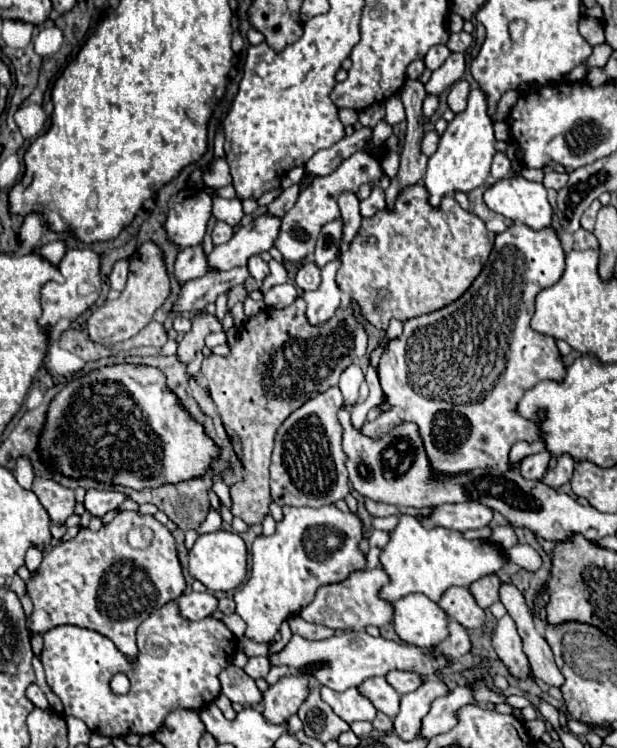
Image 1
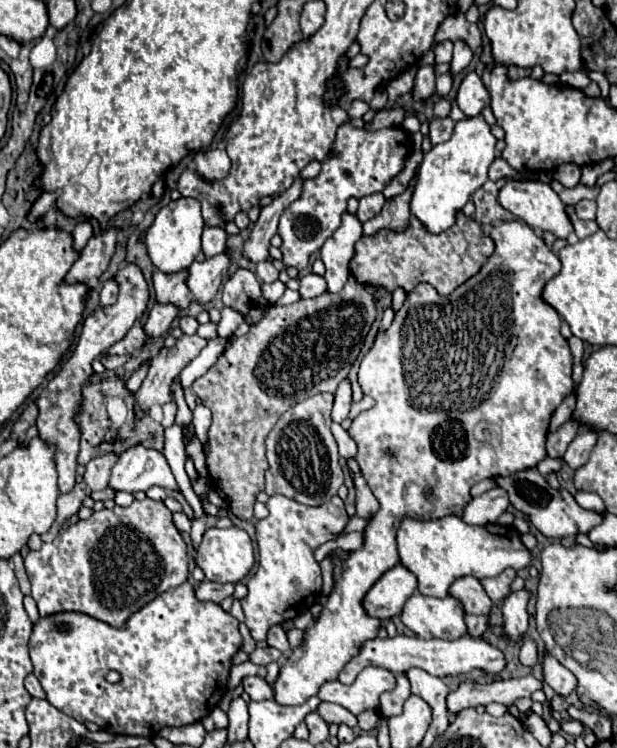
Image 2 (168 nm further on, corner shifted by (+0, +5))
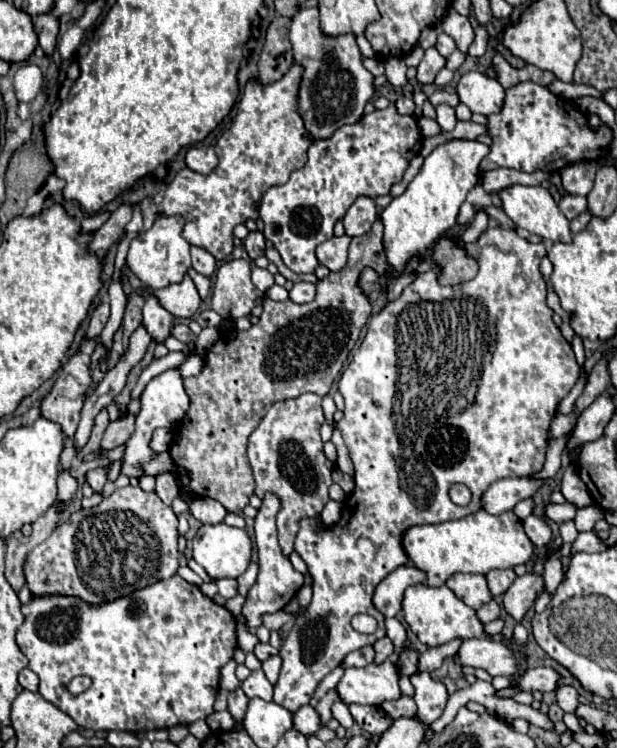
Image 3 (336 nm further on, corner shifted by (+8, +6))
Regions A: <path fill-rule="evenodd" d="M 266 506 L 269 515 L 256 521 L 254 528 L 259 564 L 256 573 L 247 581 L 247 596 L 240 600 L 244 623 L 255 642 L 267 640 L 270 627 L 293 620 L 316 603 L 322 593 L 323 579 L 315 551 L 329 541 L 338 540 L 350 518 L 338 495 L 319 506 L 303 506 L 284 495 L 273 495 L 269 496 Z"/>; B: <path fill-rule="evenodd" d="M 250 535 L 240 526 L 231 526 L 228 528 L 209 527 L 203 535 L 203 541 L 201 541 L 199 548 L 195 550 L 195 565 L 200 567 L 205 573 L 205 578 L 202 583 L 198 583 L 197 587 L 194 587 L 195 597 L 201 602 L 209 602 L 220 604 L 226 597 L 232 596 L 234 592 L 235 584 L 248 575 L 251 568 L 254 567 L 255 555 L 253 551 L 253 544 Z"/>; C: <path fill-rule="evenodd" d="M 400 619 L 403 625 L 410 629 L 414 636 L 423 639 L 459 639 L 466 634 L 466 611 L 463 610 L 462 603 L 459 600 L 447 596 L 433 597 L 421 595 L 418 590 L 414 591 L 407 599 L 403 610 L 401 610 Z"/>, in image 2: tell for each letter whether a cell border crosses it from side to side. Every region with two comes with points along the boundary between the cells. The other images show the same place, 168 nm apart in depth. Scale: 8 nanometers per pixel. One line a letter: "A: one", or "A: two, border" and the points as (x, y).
A: one
B: two, border (206, 580), (232, 582), (234, 584)
C: one

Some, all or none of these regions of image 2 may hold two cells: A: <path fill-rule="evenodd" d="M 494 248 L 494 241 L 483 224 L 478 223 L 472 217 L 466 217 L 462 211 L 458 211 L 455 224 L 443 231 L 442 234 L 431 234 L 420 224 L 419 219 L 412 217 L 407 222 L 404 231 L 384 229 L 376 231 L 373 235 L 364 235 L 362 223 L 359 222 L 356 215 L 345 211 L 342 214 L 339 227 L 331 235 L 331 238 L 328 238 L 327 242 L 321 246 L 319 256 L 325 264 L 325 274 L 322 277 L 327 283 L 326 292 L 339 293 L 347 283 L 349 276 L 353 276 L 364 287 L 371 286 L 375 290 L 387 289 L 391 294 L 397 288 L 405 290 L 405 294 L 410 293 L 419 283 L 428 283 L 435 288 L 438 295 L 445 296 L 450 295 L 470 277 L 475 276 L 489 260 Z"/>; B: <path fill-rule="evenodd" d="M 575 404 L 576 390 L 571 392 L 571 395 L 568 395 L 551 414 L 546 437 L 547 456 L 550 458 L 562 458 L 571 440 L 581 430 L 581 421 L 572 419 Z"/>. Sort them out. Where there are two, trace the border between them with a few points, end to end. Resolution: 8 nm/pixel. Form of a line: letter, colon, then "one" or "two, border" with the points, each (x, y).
A: two, border (363, 233), (354, 244), (352, 257), (347, 265), (350, 275)
B: two, border (571, 418), (553, 431), (548, 432)

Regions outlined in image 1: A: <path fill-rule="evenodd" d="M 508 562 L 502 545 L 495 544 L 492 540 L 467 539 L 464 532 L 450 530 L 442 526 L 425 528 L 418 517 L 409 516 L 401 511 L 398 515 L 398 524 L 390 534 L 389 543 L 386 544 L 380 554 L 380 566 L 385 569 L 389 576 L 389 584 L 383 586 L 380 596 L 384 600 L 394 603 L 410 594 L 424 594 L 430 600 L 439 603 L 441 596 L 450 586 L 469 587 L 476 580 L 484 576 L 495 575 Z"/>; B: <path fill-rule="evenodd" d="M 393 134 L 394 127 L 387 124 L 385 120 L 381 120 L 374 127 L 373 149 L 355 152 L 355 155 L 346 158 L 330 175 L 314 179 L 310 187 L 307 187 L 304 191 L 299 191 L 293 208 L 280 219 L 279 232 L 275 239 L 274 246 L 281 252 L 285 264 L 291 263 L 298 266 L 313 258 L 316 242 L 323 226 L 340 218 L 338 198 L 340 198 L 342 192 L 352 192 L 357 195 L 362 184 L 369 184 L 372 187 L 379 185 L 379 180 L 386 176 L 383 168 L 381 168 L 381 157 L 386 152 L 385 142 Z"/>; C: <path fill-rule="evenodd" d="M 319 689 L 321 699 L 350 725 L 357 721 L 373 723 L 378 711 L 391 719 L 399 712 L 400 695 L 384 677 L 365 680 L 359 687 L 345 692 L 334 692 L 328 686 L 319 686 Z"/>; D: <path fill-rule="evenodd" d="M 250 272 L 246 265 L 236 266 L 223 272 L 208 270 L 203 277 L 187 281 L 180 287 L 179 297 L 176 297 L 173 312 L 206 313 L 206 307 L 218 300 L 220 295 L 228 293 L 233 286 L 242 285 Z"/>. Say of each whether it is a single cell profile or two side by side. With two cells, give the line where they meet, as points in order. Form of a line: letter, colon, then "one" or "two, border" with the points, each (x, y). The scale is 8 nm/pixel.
A: one
B: one
C: two, border (358, 687), (368, 699), (378, 710)
D: one

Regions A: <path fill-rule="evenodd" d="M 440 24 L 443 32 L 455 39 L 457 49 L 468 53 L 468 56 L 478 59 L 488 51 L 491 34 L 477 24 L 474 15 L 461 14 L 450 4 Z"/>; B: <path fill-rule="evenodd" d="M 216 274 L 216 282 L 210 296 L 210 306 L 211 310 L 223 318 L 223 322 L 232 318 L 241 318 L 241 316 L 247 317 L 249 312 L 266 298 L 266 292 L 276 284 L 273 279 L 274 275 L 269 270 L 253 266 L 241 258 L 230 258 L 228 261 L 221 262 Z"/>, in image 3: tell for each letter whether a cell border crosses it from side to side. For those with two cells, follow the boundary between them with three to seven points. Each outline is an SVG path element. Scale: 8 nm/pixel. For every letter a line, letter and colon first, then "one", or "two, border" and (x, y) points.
A: two, border (470, 15), (469, 20), (474, 31), (474, 37), (469, 44), (468, 52)
B: two, border (253, 266), (251, 268), (252, 283), (261, 292), (265, 293)

